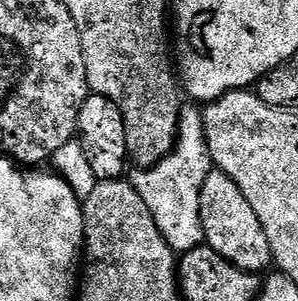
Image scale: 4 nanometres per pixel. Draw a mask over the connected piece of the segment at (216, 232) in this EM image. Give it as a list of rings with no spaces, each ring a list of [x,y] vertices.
[[[214,170],[202,182],[200,195],[200,217],[207,247],[212,248],[226,262],[230,262],[243,272],[264,274],[273,267],[270,238],[266,238],[266,230],[262,230],[262,222],[258,222],[258,214],[250,202],[246,202],[246,194],[238,190],[238,186],[225,172]]]

